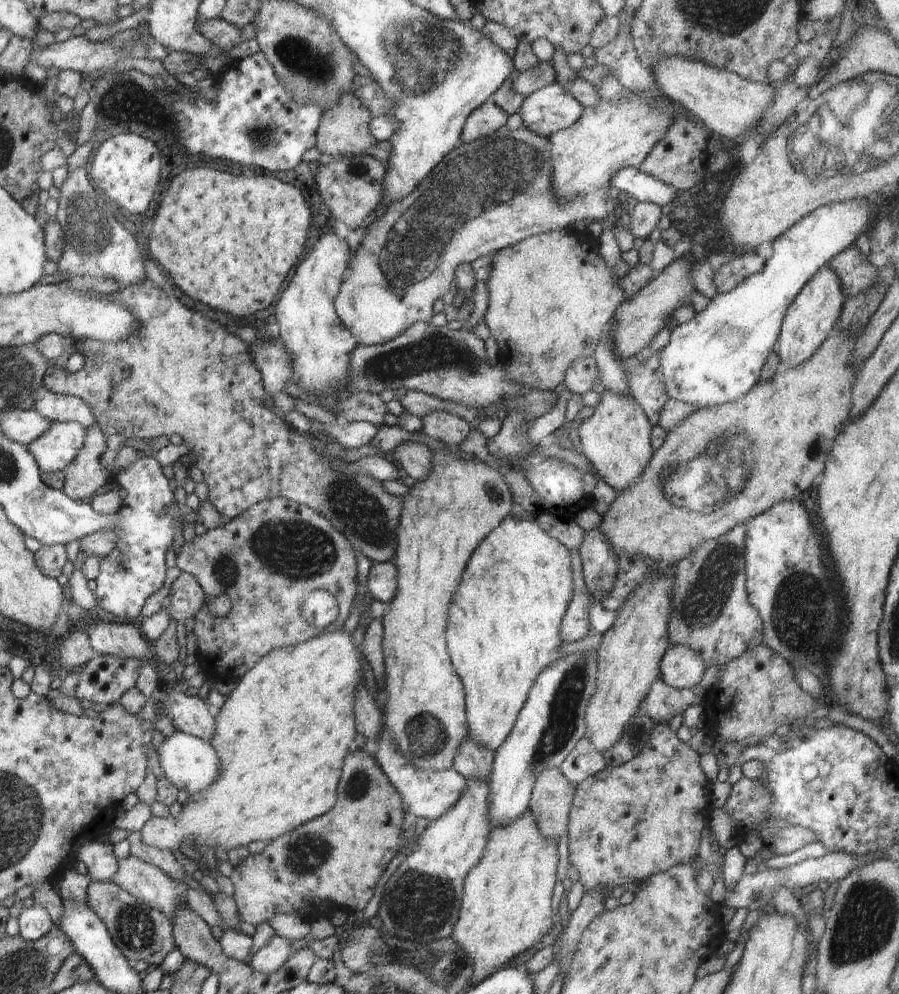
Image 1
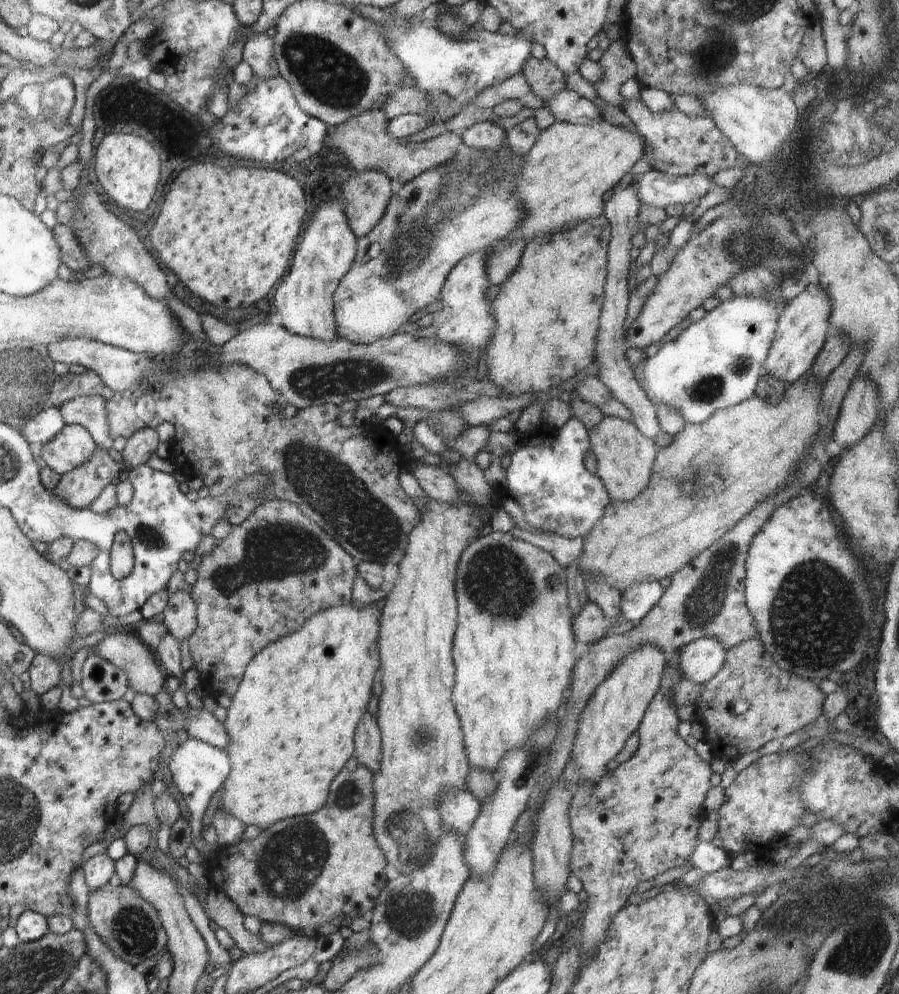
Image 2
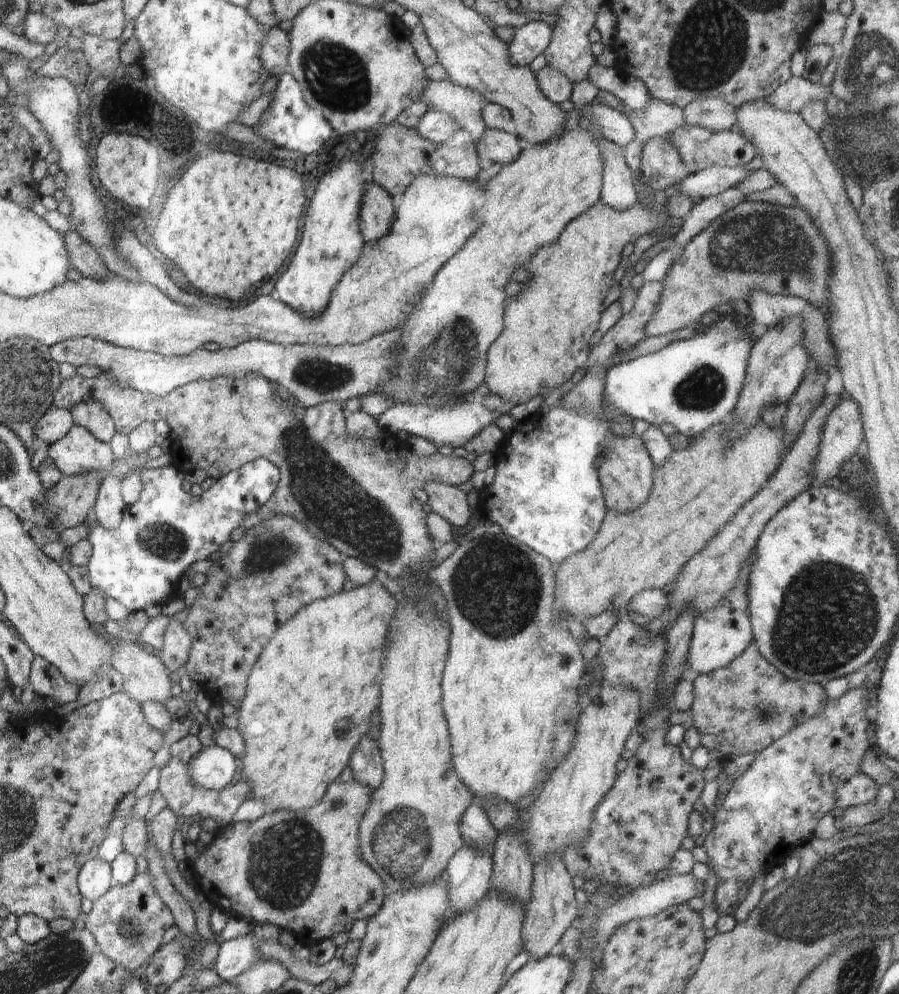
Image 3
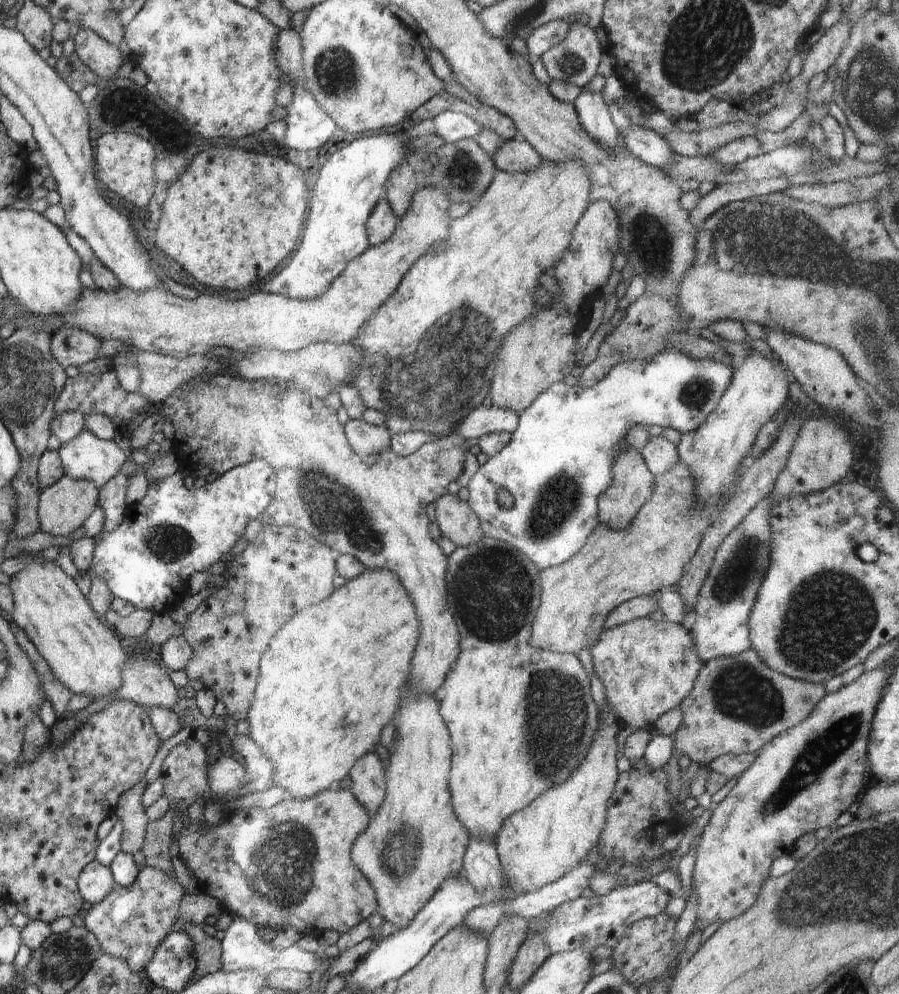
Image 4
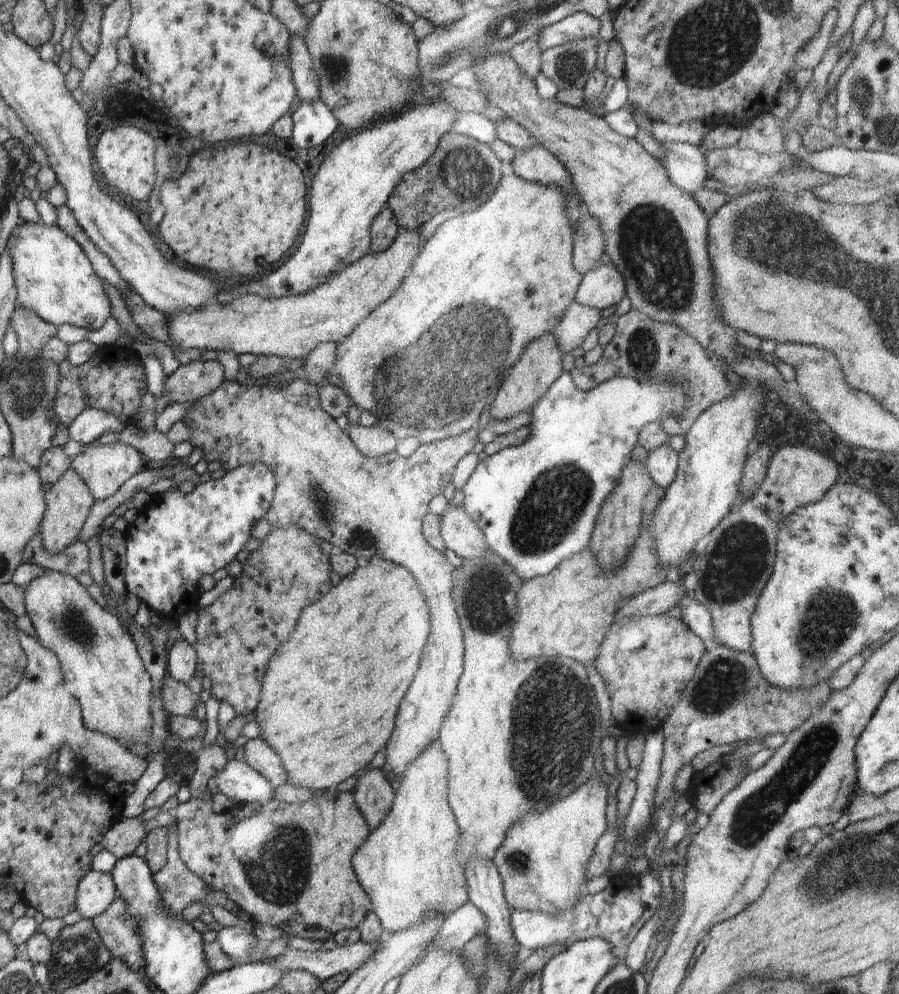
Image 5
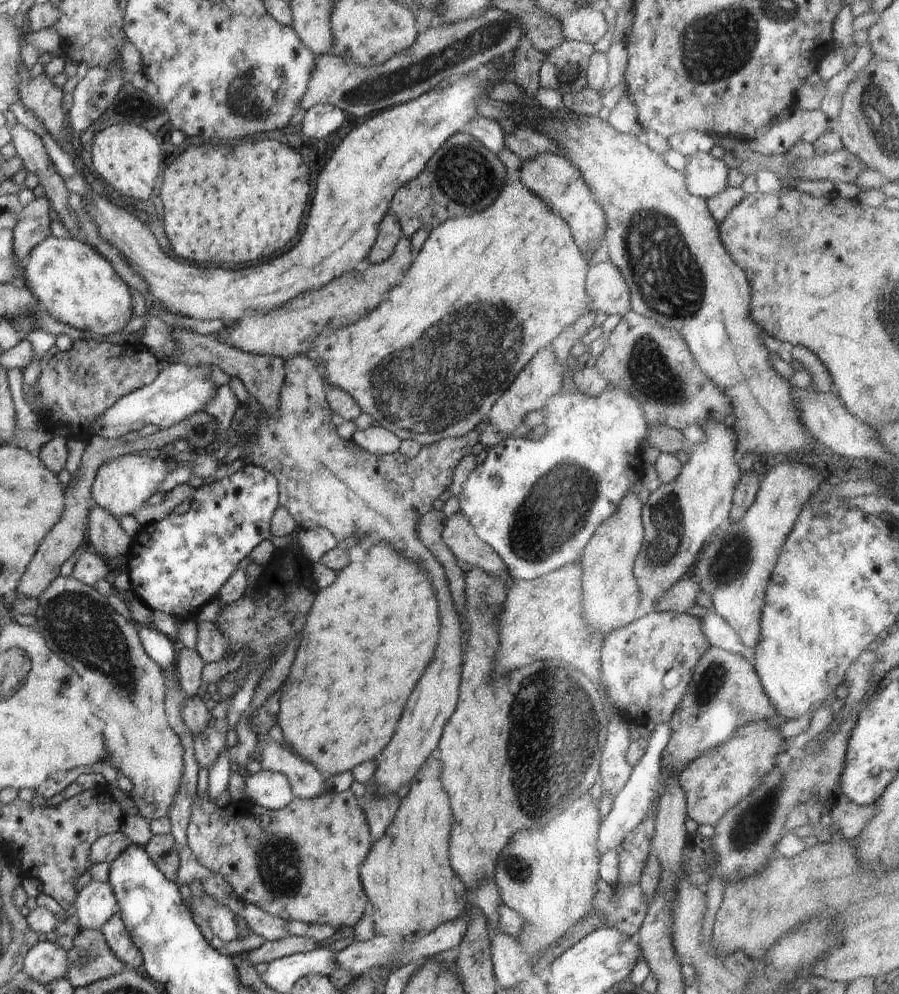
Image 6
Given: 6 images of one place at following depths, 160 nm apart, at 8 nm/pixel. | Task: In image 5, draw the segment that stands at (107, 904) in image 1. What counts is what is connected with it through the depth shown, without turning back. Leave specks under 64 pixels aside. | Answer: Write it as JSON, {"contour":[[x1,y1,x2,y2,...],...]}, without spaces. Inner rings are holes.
{"contour":[[175,822,166,826,169,836,169,842,167,844,167,863,164,868,161,868,156,874,154,874,154,880,160,888,162,900,164,900,165,908,169,909,170,913,178,915,192,902,200,901,208,903,209,905,220,905,226,910,231,911,239,920,252,921,249,914,245,913,239,906,236,906,229,899,229,896,224,891,218,891,214,886,208,885,205,880,202,880,196,873,192,872,185,861,181,859,178,841,177,830,175,828],[120,897,114,899,112,904,101,915,95,916,92,921,113,957,125,961,134,972,144,968,145,954,142,954,141,925,129,912,129,905,124,899]]}

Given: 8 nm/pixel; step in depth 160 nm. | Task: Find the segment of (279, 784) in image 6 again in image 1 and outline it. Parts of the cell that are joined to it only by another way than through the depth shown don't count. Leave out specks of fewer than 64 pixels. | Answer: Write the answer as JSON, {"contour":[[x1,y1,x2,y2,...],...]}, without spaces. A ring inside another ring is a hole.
{"contour":[[176,730,171,735,165,736,157,752,164,776,179,790,184,789,190,795,206,790,220,778,221,760,209,741]]}

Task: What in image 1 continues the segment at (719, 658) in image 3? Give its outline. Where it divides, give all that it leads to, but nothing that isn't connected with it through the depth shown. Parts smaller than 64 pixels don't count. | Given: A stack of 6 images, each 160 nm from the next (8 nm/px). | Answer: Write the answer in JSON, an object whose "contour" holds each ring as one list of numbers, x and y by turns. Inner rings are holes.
{"contour":[[671,645,660,659,659,678,674,688,692,688,700,682,706,667,693,648]]}

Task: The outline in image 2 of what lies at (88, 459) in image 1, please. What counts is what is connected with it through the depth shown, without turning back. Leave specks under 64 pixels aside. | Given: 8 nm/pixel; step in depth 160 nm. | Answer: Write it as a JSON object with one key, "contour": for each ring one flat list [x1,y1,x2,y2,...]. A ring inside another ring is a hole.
{"contour":[[104,447,96,448,94,456,88,462,61,475,58,484,51,491,71,507,90,508,101,496,102,488,106,488,120,470,124,470,122,463,112,462]]}

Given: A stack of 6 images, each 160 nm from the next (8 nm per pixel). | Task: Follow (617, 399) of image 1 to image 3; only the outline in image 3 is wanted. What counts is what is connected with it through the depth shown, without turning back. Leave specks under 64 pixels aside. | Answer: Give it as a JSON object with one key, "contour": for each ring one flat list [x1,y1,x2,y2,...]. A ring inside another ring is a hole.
{"contour":[[612,434,602,454,604,459,597,471,607,508,627,513,642,506,652,490,655,467,644,441,635,434,627,437]]}

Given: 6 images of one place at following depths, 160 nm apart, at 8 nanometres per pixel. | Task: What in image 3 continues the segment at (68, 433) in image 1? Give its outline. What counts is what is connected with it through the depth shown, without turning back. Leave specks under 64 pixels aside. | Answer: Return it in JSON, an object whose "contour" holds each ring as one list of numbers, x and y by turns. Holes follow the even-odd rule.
{"contour":[[76,424,64,439,49,446,48,454,63,476,107,469,115,459,110,444,96,440,87,428]]}

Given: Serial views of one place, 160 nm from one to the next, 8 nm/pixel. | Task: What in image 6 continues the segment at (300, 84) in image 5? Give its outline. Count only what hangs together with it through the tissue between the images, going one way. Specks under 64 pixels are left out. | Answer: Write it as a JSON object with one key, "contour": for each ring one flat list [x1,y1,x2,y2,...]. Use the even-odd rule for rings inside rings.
{"contour":[[500,11,504,21,499,20,500,17,493,18,494,13,490,12,490,20,480,20,482,16,478,14,457,23,433,25,418,33,416,42,405,53,393,56,381,65,358,66,326,51,314,61,299,108,306,112,317,104,327,104,346,112,352,110,354,116,368,116,374,110,389,109,417,99,442,80,452,76,462,78,464,74,475,72,493,58,501,57,505,51,517,48,524,32,520,21,516,22,507,12]]}

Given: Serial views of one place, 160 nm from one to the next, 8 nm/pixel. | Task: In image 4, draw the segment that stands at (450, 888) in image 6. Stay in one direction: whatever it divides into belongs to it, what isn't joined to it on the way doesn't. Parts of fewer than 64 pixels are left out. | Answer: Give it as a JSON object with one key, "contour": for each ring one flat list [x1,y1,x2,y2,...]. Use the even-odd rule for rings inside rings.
{"contour":[[406,690,396,716,396,736,385,767,386,794,380,807,371,817,369,827,357,836,351,846,351,857,358,870,375,890,377,904,382,908,384,922,403,929,441,887,445,878,464,871,464,856,470,834,455,815,448,786,452,749,446,724,438,712,438,700,432,695,418,696]]}

